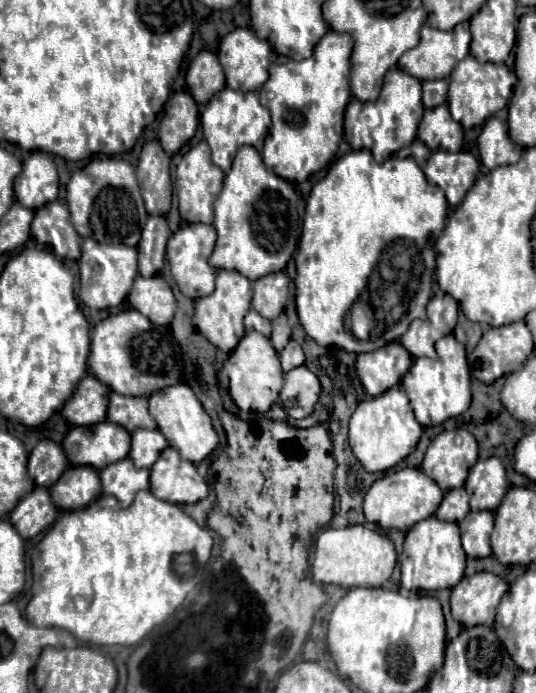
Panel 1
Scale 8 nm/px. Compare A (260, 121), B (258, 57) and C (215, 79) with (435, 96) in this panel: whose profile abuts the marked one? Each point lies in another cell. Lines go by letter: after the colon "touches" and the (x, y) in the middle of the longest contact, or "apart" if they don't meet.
A: apart
B: apart
C: apart

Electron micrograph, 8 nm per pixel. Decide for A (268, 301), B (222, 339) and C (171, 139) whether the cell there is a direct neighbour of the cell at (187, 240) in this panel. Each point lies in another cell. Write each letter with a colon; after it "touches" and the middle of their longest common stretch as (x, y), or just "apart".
A: apart
B: touches (214, 287)
C: apart

